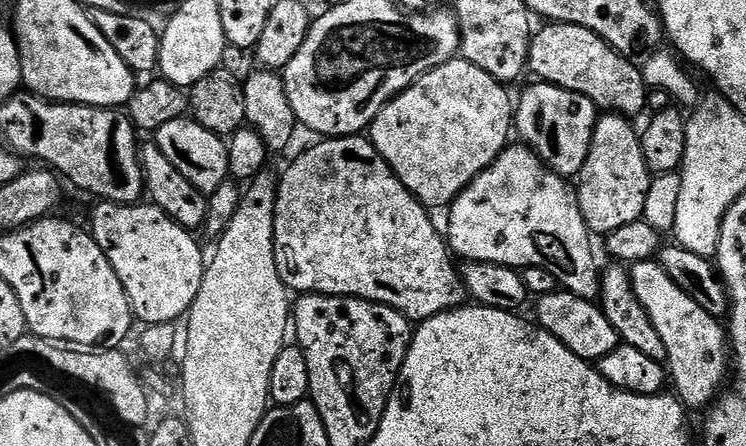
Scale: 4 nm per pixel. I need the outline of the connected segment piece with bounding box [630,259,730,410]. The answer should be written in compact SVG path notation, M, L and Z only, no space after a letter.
M655 259L633 264L630 271L634 294L638 294L638 302L642 302L650 314L658 338L662 338L662 346L666 346L666 371L671 387L676 387L675 395L685 409L707 409L721 395L730 376L730 341L725 325L717 317L706 314L686 290L674 286Z

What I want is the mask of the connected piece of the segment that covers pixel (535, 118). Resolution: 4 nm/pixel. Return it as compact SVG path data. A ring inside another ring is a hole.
M532 82L521 94L514 108L514 128L525 145L531 148L543 164L565 178L579 177L590 154L590 142L596 129L598 109L590 98L562 90L553 84Z

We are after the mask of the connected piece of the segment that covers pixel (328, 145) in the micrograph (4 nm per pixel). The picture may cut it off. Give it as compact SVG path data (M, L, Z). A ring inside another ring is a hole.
M363 135L337 136L324 138L313 148L308 148L288 169L284 177L279 177L278 187L274 192L274 258L278 262L278 274L282 282L293 293L315 294L318 296L353 296L359 300L369 300L375 304L385 304L413 322L423 322L434 318L452 308L463 308L466 304L464 282L460 278L457 261L448 247L447 239L436 229L436 224L431 220L429 209L425 208L411 190L402 183L394 173L391 166L384 161L382 154L372 145L371 139Z

